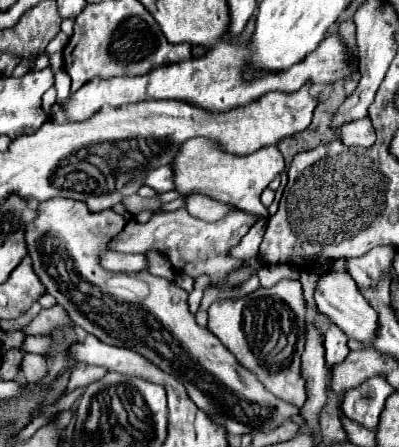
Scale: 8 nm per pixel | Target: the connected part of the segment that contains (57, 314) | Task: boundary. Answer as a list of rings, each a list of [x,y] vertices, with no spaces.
[[[58,304],[58,306],[52,306],[48,310],[42,310],[38,316],[34,316],[34,320],[22,332],[26,336],[30,336],[30,334],[46,334],[52,328],[66,326],[66,324],[70,324],[70,318],[64,312],[64,308]]]

